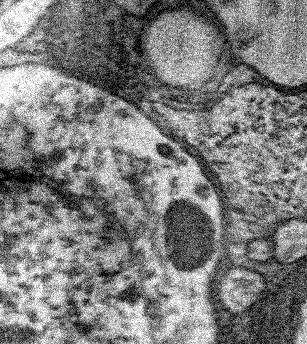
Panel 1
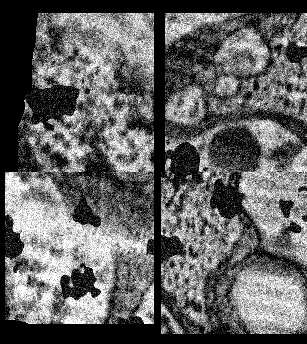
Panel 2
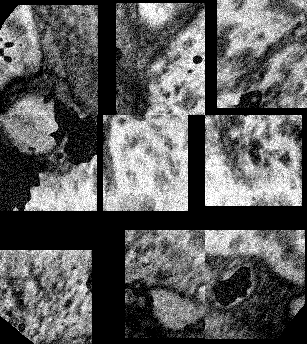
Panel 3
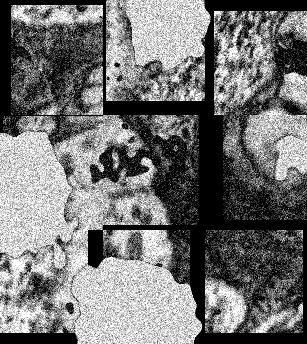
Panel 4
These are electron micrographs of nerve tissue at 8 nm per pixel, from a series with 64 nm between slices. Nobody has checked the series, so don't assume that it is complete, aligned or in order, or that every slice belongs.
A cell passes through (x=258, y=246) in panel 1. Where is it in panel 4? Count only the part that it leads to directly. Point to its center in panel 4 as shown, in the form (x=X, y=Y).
(x=95, y=95)

